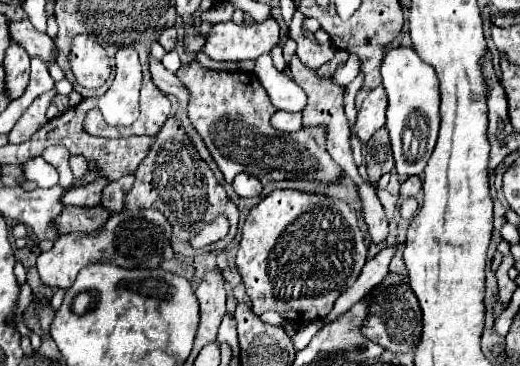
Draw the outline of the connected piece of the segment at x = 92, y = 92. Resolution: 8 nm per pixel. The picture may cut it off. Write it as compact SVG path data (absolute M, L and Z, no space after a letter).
M111 64L111 66L112 66L112 72L109 80L106 82L105 85L103 85L98 89L85 89L85 87L81 87L79 83L73 83L73 87L75 87L75 91L77 91L77 93L81 93L81 95L85 95L85 97L99 97L99 95L103 95L103 93L107 91L108 87L113 82L113 79L115 77L115 67L114 67L115 64Z

